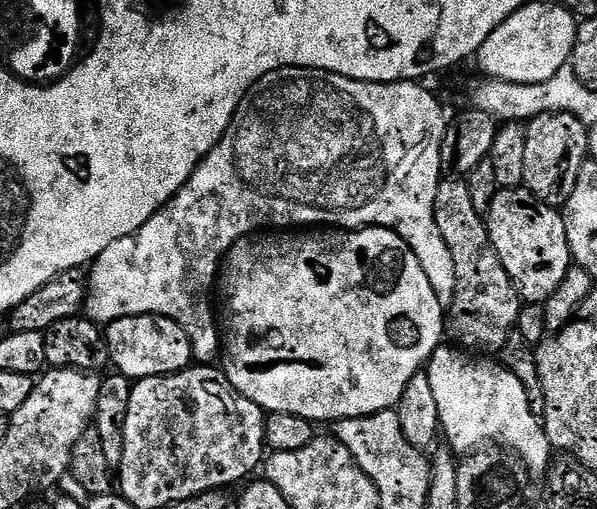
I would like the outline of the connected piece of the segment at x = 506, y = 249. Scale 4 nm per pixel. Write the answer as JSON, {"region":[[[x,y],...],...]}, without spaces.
{"region":[[[519,187],[499,189],[484,220],[492,247],[504,271],[514,282],[519,298],[526,303],[546,302],[558,290],[572,267],[565,216],[555,206],[544,204],[526,188]]]}

